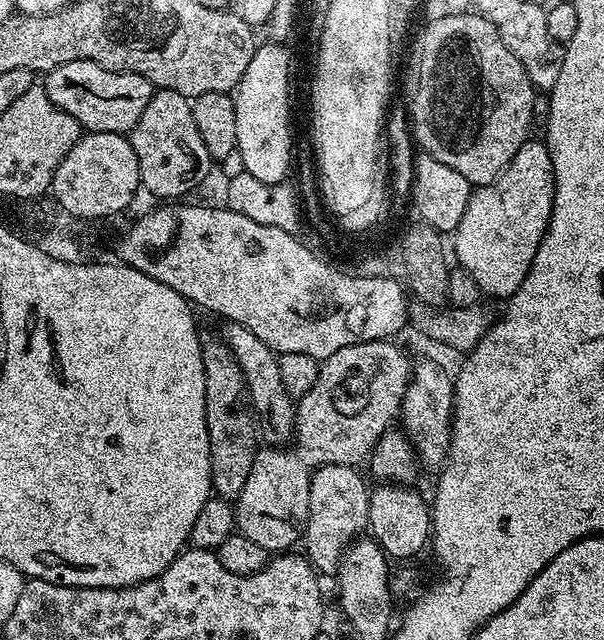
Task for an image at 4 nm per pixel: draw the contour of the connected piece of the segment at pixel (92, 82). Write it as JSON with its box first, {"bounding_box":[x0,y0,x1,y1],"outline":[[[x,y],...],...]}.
{"bounding_box":[44,60,155,135],"outline":[[[91,60],[59,64],[59,68],[48,71],[44,78],[47,96],[51,96],[53,103],[63,108],[63,112],[75,116],[75,120],[89,132],[128,135],[139,124],[139,116],[143,116],[143,110],[155,92],[143,76],[108,70]]]}

